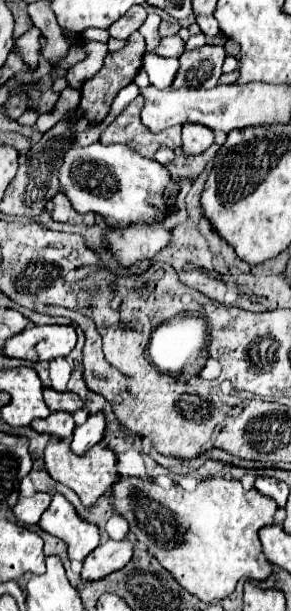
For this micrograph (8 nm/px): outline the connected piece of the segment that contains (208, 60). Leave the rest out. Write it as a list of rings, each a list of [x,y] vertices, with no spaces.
[[[203,45],[179,57],[181,67],[175,75],[173,87],[205,87],[211,89],[219,83],[225,49],[219,45]]]

